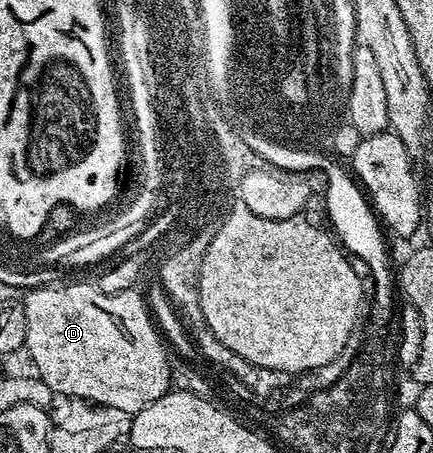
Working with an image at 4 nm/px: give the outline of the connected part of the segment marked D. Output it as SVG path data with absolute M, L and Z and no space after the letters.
M57 283L47 285L45 288L31 288L24 297L26 307L26 318L28 319L28 331L26 332L25 352L30 352L30 357L34 360L37 376L51 391L51 394L63 397L83 397L84 400L95 405L111 405L120 411L131 415L138 413L144 406L152 404L156 399L160 399L166 393L171 392L171 366L172 357L166 354L166 345L162 342L162 337L158 334L158 329L154 326L154 321L150 318L150 309L146 306L144 298L138 294L137 288L129 289L123 293L106 293L99 289L97 284L90 285L64 285Z

